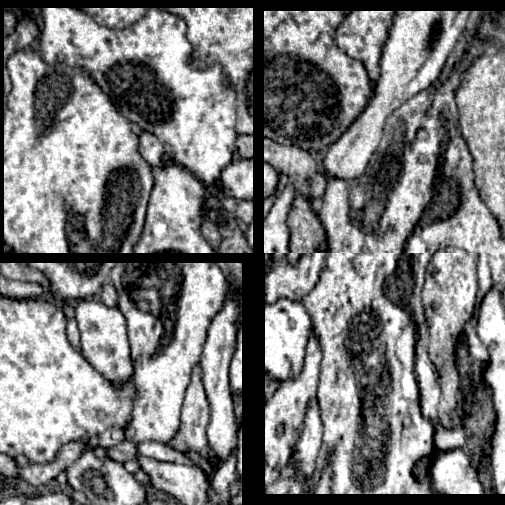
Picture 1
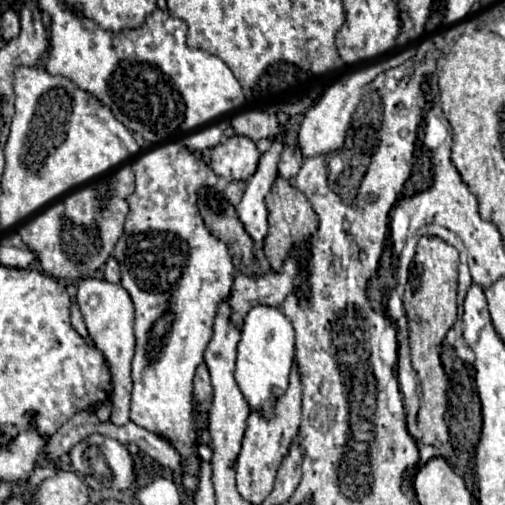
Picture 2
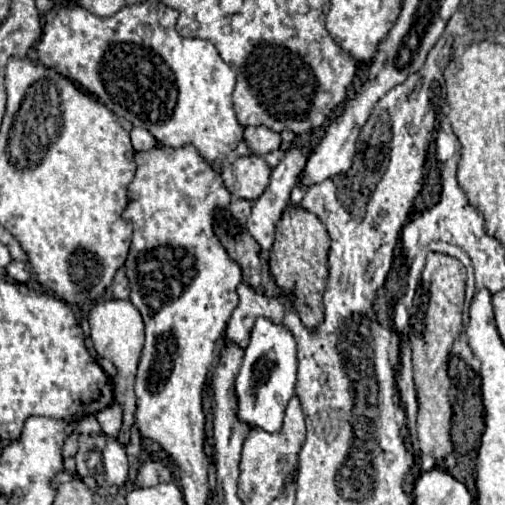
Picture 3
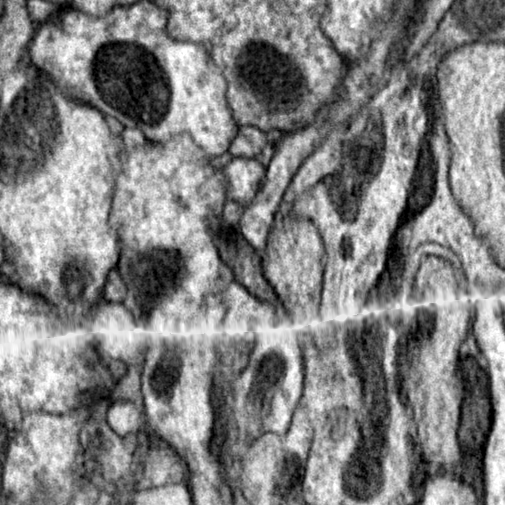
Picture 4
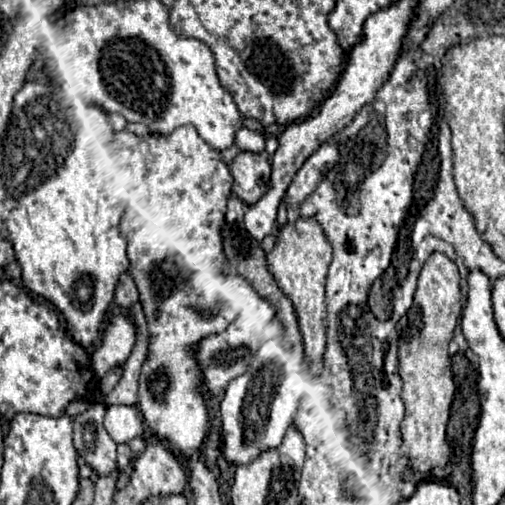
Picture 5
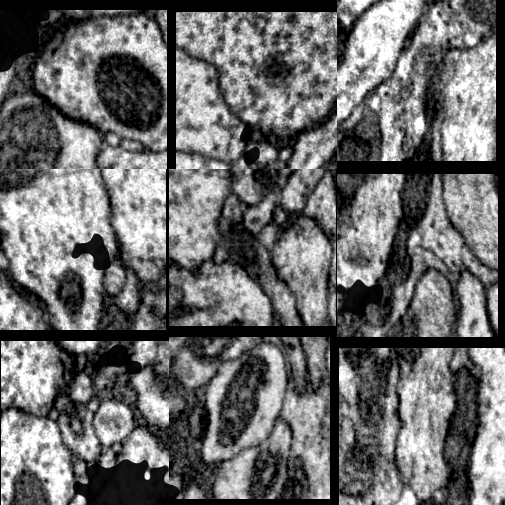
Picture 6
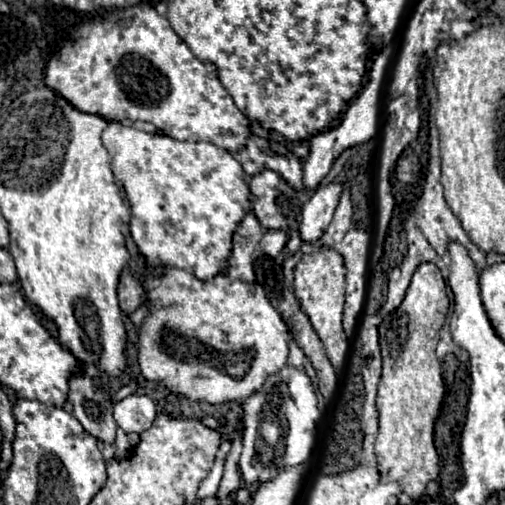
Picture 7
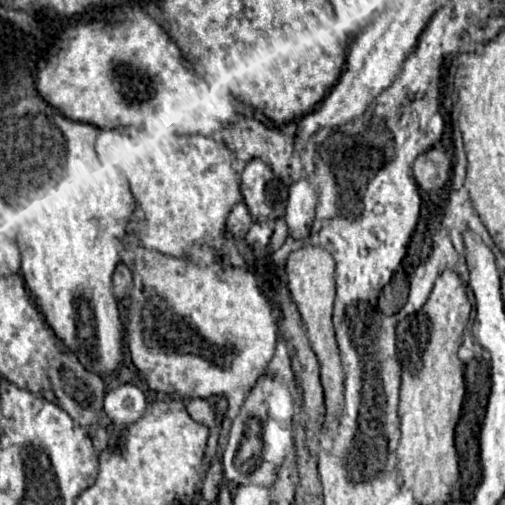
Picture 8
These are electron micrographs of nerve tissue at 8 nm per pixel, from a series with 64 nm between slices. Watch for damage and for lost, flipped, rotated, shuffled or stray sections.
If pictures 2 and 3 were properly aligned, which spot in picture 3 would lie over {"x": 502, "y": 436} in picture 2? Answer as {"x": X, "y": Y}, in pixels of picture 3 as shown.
{"x": 504, "y": 440}

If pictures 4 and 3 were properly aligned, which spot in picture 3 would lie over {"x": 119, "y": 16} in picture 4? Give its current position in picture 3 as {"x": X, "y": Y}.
{"x": 126, "y": 15}

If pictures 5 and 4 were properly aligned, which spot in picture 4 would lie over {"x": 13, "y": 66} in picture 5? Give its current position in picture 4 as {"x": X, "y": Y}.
{"x": 3, "y": 62}

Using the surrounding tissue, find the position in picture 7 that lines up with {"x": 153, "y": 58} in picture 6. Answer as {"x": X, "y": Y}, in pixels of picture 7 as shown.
{"x": 164, "y": 50}

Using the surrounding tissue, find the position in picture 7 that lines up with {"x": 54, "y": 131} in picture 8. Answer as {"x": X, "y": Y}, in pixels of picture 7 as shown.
{"x": 60, "y": 122}

